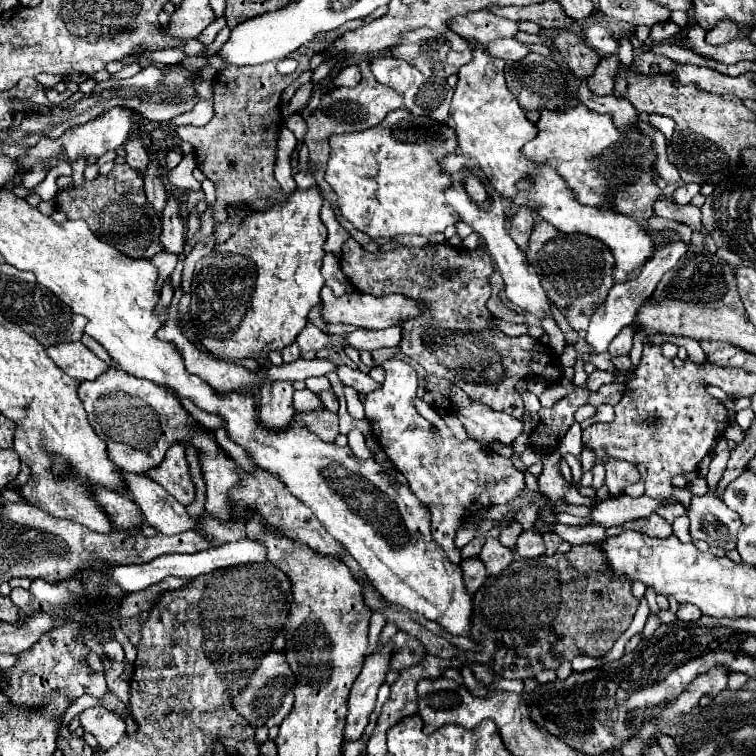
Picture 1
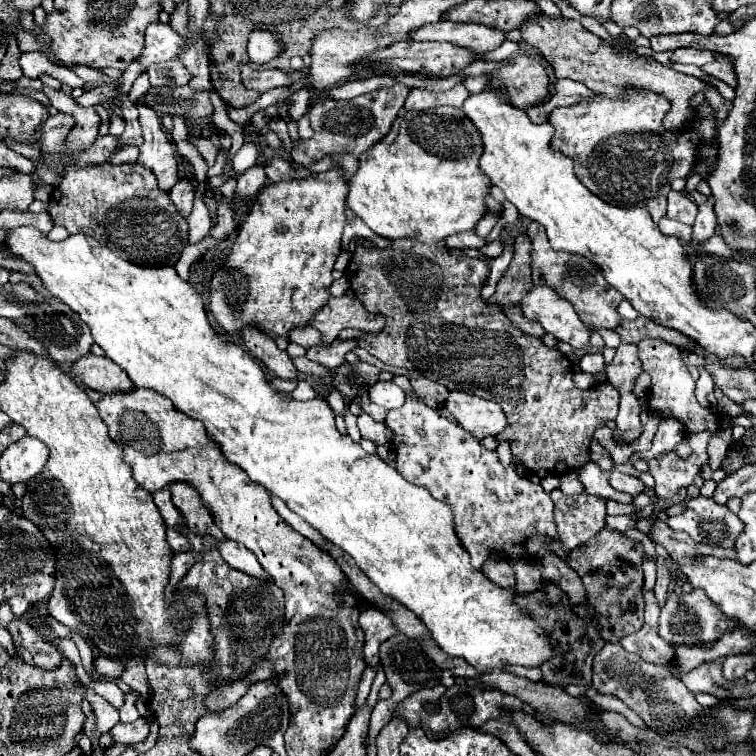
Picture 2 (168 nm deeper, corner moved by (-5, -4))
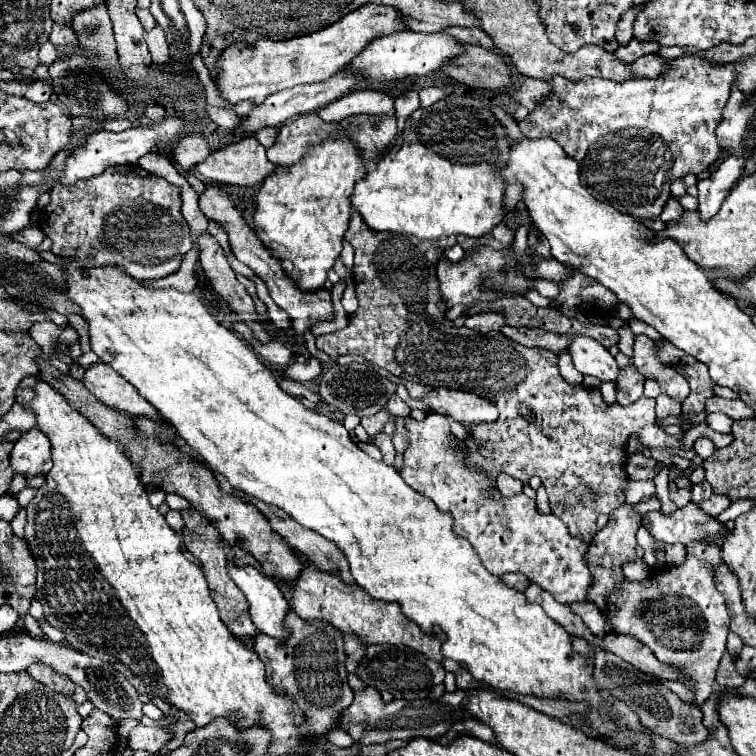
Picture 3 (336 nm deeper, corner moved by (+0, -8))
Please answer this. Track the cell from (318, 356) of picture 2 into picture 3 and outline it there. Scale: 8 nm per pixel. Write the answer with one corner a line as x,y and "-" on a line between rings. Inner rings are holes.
308,358
304,362
294,362
286,368
286,376
296,382
308,382
314,380
322,372
322,364
316,358

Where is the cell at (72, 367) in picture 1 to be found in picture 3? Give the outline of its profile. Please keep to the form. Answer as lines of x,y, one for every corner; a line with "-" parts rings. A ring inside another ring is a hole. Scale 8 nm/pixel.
104,362
88,366
82,384
100,402
118,412
128,412
130,416
140,414
140,416
158,418
158,410
154,410
154,406
150,406
150,402
146,402
146,398
142,398
138,390
134,390
134,386
130,386
112,366
106,366

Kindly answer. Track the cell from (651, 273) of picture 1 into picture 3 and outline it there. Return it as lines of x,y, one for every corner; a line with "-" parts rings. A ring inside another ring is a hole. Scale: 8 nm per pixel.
726,156
720,166
704,180
700,180
698,186
698,214
702,220
710,220
726,200
728,190
734,186
734,182
742,174
742,158

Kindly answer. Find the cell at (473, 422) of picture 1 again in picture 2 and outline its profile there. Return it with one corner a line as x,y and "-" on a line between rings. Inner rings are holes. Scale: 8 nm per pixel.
453,390
443,406
465,430
479,440
485,436
497,436
507,426
501,406
493,400
483,400
479,396

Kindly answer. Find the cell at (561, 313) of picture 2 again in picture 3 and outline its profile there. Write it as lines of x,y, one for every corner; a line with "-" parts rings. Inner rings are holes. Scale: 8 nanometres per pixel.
568,334
568,338
570,338
568,352
578,372
596,376
602,382
616,382
616,376
618,376
616,360
600,342
596,342
594,338
576,336
576,334

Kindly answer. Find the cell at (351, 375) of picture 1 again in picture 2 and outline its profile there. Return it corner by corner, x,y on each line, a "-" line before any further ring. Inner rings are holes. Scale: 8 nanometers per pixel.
377,382
375,386
371,386
369,392
371,392
369,394
371,402
375,402
387,410
399,408
405,402
405,392
399,386
395,386
393,382

